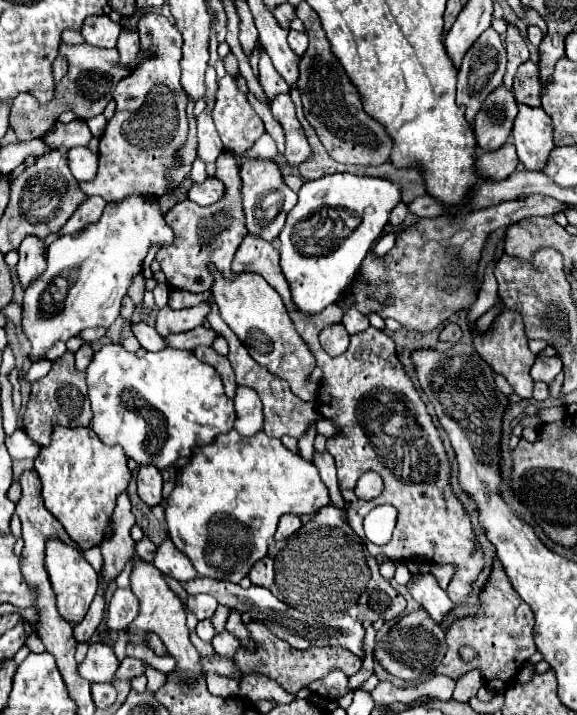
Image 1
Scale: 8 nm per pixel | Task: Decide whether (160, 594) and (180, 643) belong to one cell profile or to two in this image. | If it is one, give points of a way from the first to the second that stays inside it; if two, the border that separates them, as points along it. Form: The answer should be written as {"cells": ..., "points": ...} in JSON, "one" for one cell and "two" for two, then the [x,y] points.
{"cells":"one","points":[[162,620]]}

